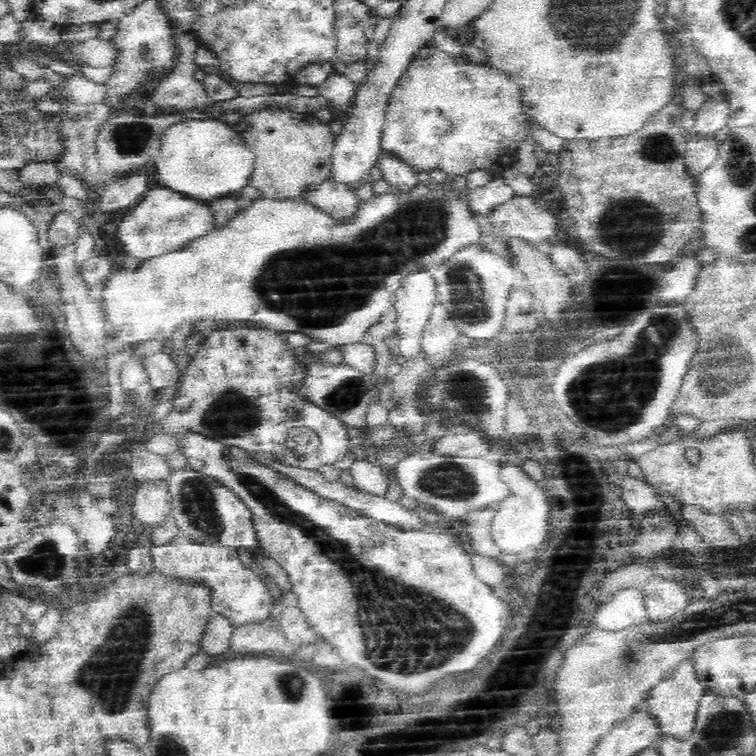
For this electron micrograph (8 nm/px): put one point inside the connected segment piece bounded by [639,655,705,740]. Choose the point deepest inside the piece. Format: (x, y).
(674, 700)

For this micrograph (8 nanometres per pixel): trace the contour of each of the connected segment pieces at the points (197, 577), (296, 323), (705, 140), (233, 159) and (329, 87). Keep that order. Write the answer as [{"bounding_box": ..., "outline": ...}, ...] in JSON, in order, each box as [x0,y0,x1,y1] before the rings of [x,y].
[{"bounding_box":[152,534,272,627],"outline":[[[176,534],[168,543],[152,546],[153,564],[164,574],[173,574],[192,584],[205,584],[212,589],[213,615],[223,614],[238,627],[246,622],[266,620],[272,610],[272,594],[266,583],[262,582],[248,566],[242,565],[238,549],[218,544],[196,544],[187,535]]]},{"bounding_box":[98,178,482,348],"outline":[[[452,178],[446,180],[446,184],[438,184],[438,182],[431,180],[430,186],[424,186],[418,182],[416,186],[412,186],[410,190],[400,190],[400,192],[393,192],[390,190],[388,194],[374,193],[374,198],[371,200],[359,200],[356,206],[356,212],[348,218],[335,218],[331,214],[316,208],[308,201],[301,198],[266,198],[260,196],[254,198],[250,202],[250,206],[242,208],[224,228],[216,229],[200,238],[195,238],[192,243],[188,244],[182,250],[163,254],[142,262],[134,272],[128,272],[128,269],[122,269],[122,272],[112,274],[106,281],[104,292],[98,296],[102,296],[104,304],[104,312],[107,321],[109,322],[109,330],[111,337],[122,338],[122,342],[126,344],[140,344],[144,340],[154,338],[156,334],[162,336],[172,337],[172,332],[176,328],[180,328],[180,324],[186,320],[227,320],[227,321],[249,321],[266,329],[282,331],[284,333],[298,332],[311,337],[314,341],[327,343],[336,348],[348,346],[352,344],[366,341],[368,330],[370,327],[380,322],[381,317],[387,311],[393,308],[393,298],[396,290],[400,288],[404,277],[411,275],[414,272],[420,272],[420,268],[430,270],[434,266],[444,264],[446,260],[452,258],[458,250],[462,250],[464,246],[476,244],[482,236],[480,231],[480,224],[476,222],[476,216],[480,215],[475,210],[470,210],[470,205],[466,204],[467,195],[464,183]]]},{"bounding_box":[685,130,720,177],"outline":[[[691,130],[686,136],[687,149],[685,162],[689,173],[696,177],[700,172],[712,166],[718,156],[720,135],[708,134],[701,136],[699,132]]]},{"bounding_box":[152,118,254,200],"outline":[[[214,118],[181,119],[168,126],[161,137],[160,156],[152,165],[158,168],[158,180],[166,188],[182,192],[188,198],[212,200],[240,194],[240,190],[249,184],[254,170],[254,153],[229,124]]]},{"bounding_box":[319,70,358,109],"outline":[[[333,70],[330,76],[319,86],[320,96],[330,101],[331,109],[343,109],[353,104],[358,86],[342,73]]]}]

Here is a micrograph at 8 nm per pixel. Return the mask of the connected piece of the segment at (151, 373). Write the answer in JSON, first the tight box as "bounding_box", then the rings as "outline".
{"bounding_box":[142,352,181,390],"outline":[[[158,352],[151,356],[145,356],[142,360],[149,383],[154,390],[169,388],[180,381],[181,373],[170,354]]]}

